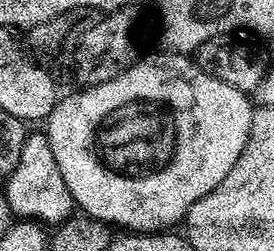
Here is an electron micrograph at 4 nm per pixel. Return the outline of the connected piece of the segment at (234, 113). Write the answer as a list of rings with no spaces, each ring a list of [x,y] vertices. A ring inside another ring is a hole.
[[[163,51],[157,57],[152,57],[149,61],[137,60],[135,65],[131,65],[126,71],[122,71],[114,79],[106,83],[89,85],[81,88],[80,93],[72,93],[69,97],[61,96],[57,100],[56,106],[52,109],[52,114],[46,119],[46,132],[50,151],[54,151],[54,159],[58,159],[58,171],[62,171],[62,179],[66,179],[66,187],[70,187],[70,195],[77,206],[80,205],[87,216],[96,221],[103,221],[109,227],[121,225],[121,230],[135,231],[137,234],[155,233],[167,230],[172,224],[183,222],[184,216],[222,179],[226,179],[226,171],[238,163],[238,155],[242,155],[242,147],[246,147],[246,139],[250,135],[250,123],[252,122],[253,102],[249,94],[238,91],[230,87],[222,79],[218,79],[207,69],[201,67],[195,60],[187,61],[185,54],[180,51]]]

